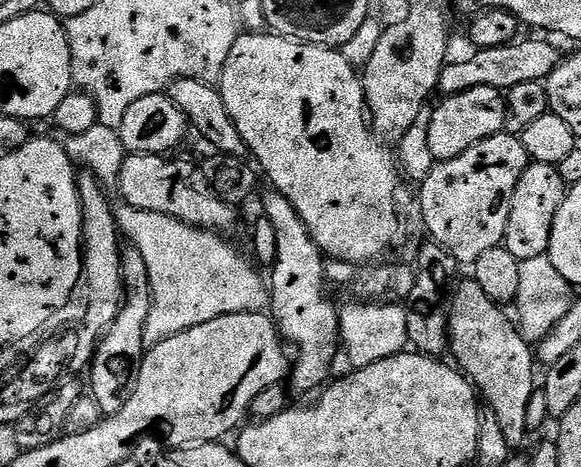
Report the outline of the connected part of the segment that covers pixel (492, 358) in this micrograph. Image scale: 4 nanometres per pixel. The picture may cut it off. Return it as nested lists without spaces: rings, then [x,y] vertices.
[[[467,279],[457,289],[457,294],[452,294],[449,311],[449,349],[457,356],[456,364],[460,366],[466,377],[473,382],[489,403],[488,410],[499,419],[499,427],[503,427],[503,439],[507,439],[510,450],[517,451],[525,441],[525,436],[530,436],[531,430],[527,427],[527,406],[531,404],[531,395],[535,388],[533,382],[533,365],[535,366],[535,349],[515,324],[514,318],[507,317],[502,306],[493,301],[483,291],[483,287],[474,279]]]

